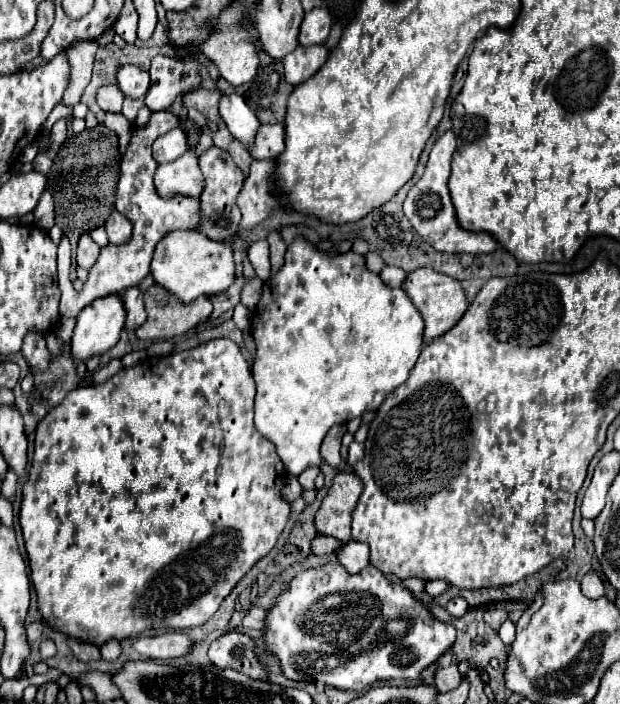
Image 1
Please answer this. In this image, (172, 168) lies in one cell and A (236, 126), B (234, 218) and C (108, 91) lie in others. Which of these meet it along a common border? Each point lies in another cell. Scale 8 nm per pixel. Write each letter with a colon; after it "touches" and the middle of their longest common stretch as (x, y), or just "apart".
A: apart
B: touches (202, 175)
C: apart

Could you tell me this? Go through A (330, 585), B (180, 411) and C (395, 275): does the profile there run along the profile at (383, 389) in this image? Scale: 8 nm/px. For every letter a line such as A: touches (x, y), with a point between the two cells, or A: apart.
A: apart
B: touches (258, 429)
C: touches (386, 284)

